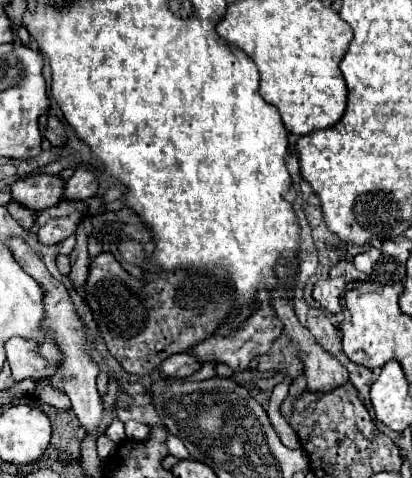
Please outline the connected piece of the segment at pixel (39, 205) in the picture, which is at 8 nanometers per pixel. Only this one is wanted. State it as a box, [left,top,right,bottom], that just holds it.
[10,173,66,211]

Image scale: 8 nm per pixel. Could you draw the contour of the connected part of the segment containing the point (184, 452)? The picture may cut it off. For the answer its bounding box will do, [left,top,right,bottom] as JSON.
[168,435,190,459]

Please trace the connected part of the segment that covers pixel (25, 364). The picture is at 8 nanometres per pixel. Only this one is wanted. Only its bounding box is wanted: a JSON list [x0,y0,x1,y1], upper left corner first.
[6,339,56,382]

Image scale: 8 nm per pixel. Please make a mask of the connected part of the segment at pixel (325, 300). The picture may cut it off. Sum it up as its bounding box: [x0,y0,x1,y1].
[314,277,346,313]

